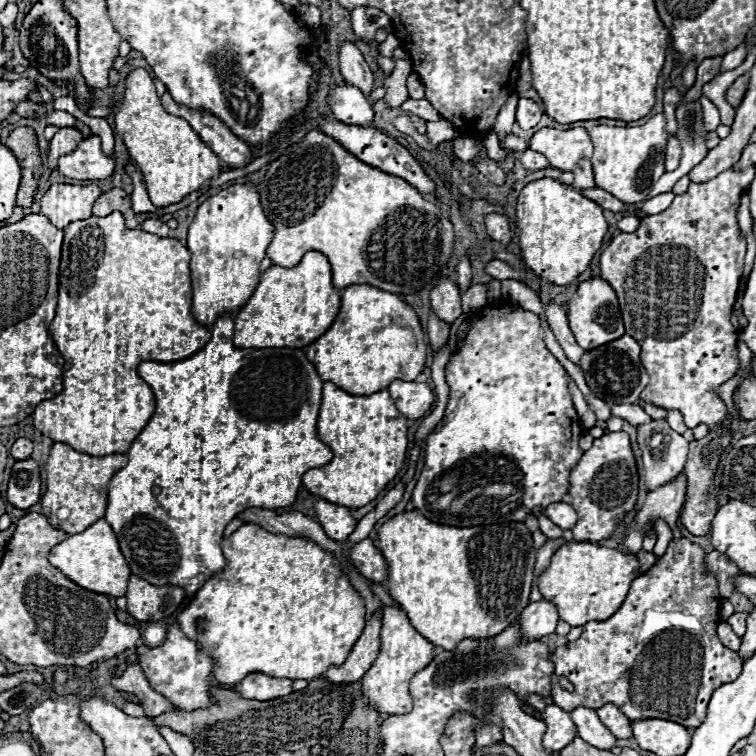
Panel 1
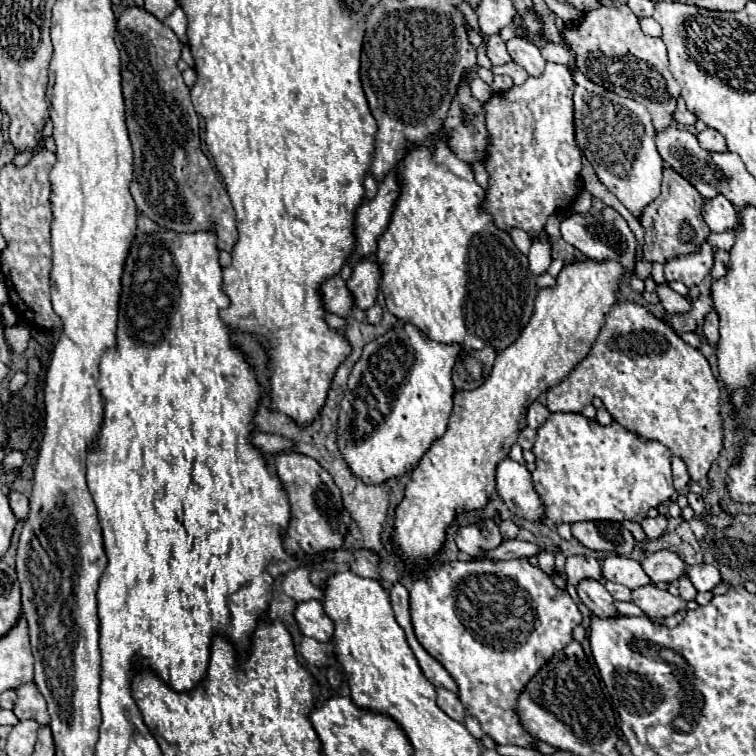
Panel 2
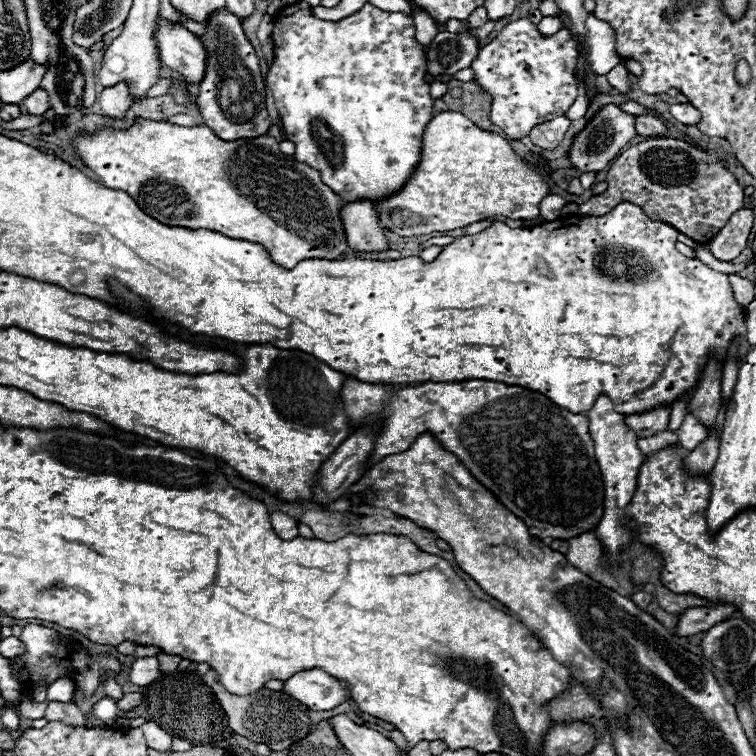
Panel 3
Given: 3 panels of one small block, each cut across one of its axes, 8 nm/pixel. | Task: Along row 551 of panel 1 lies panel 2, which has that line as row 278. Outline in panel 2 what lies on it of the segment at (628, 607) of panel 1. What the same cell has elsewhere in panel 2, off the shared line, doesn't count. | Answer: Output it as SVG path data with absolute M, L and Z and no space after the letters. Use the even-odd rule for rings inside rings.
M704 242L702 250L698 254L666 262L664 274L666 274L668 282L680 280L686 286L694 286L694 284L700 284L704 280L704 276L712 270L712 264L714 264L712 246L708 242Z

